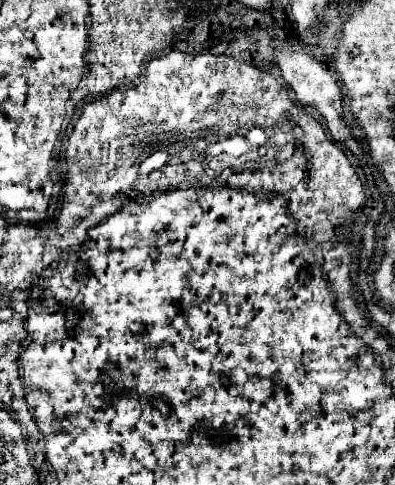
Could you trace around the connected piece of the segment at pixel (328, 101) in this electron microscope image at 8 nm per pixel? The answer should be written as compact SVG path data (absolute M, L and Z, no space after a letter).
M276 52L276 64L282 70L282 78L294 88L296 98L300 100L300 104L314 106L326 118L328 132L336 142L346 142L348 138L352 138L352 130L350 130L348 122L344 120L342 90L340 90L336 78L332 76L332 72L322 62L316 62L314 58L302 54L302 52Z

